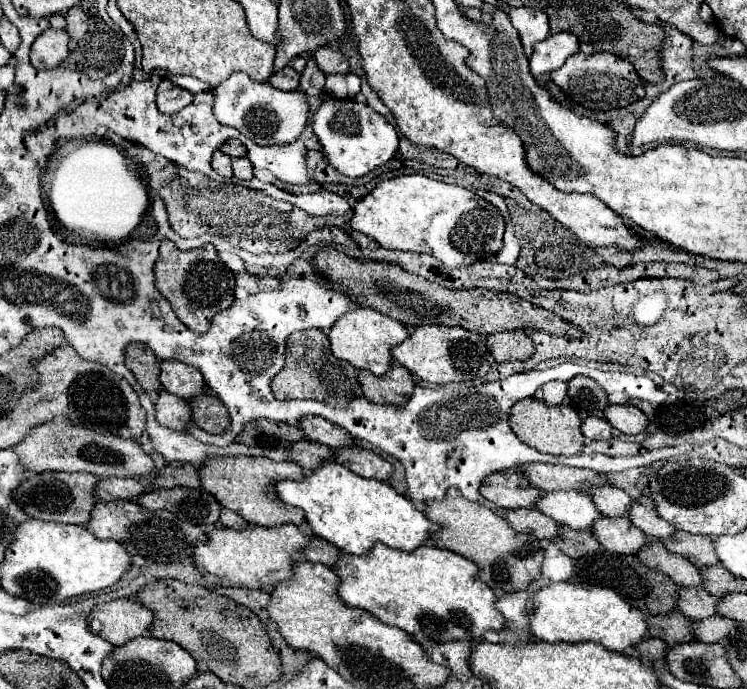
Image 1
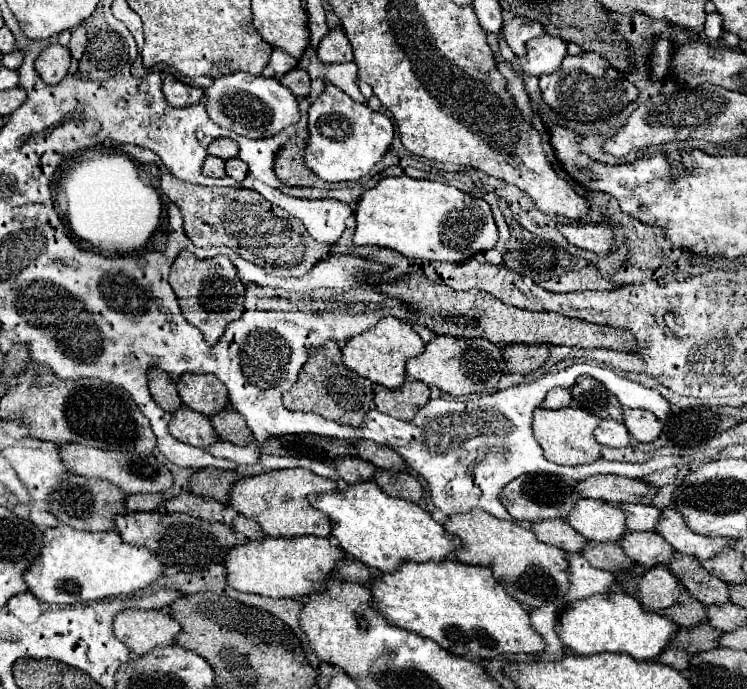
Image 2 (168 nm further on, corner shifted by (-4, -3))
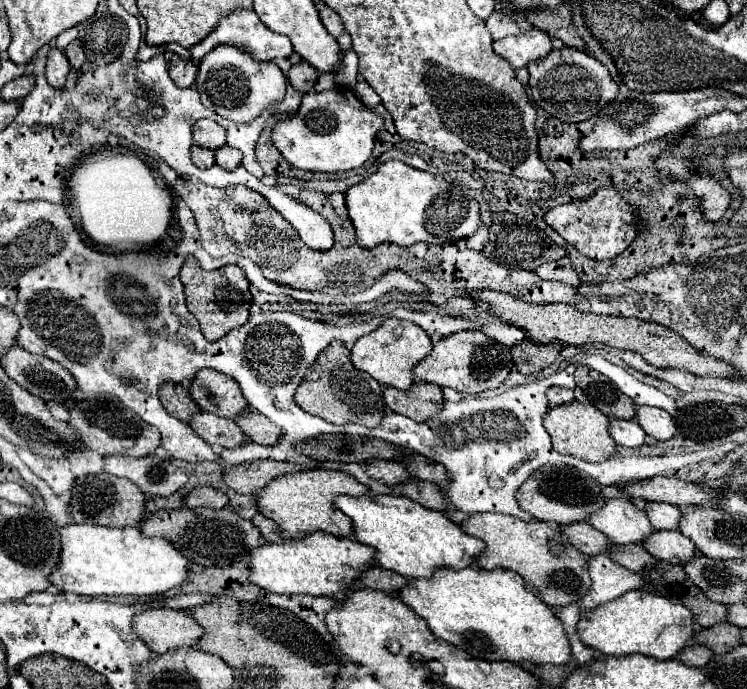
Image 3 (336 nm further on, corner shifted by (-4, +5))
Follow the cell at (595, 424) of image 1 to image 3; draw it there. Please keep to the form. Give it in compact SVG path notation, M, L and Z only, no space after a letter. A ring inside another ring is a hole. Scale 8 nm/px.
M612 420L610 434L616 444L628 448L638 448L646 442L646 432L640 428L636 420Z

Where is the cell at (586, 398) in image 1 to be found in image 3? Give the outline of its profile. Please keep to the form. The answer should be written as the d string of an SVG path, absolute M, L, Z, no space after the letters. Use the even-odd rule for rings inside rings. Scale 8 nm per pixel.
M578 366L574 376L578 388L582 388L582 392L588 396L588 402L610 420L632 420L636 416L636 404L624 396L606 376L590 370L588 366Z

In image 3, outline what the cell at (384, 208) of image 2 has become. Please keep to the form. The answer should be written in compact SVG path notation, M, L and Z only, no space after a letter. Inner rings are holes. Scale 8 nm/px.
M388 160L370 178L346 192L346 208L362 248L380 244L412 246L414 242L452 244L472 236L480 226L478 202L462 192L452 192L442 176L416 170L404 162Z

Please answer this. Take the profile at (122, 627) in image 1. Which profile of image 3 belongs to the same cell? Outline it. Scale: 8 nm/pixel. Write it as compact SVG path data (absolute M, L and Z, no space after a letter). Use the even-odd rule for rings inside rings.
M146 610L134 618L136 634L156 654L196 646L204 628L184 610Z

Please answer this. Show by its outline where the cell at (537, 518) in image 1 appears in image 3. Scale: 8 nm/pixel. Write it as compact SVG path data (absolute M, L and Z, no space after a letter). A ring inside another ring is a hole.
M576 522L572 526L562 526L562 532L572 540L572 544L586 556L608 554L614 542L608 540L600 530L592 528L588 522Z

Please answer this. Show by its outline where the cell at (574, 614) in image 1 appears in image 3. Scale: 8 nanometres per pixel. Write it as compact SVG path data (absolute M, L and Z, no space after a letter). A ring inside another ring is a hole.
M632 590L608 604L600 604L590 614L582 614L578 634L586 646L608 656L644 654L656 660L670 660L694 638L694 618L680 602L670 602L668 598L652 592ZM686 618L688 626L684 624Z

